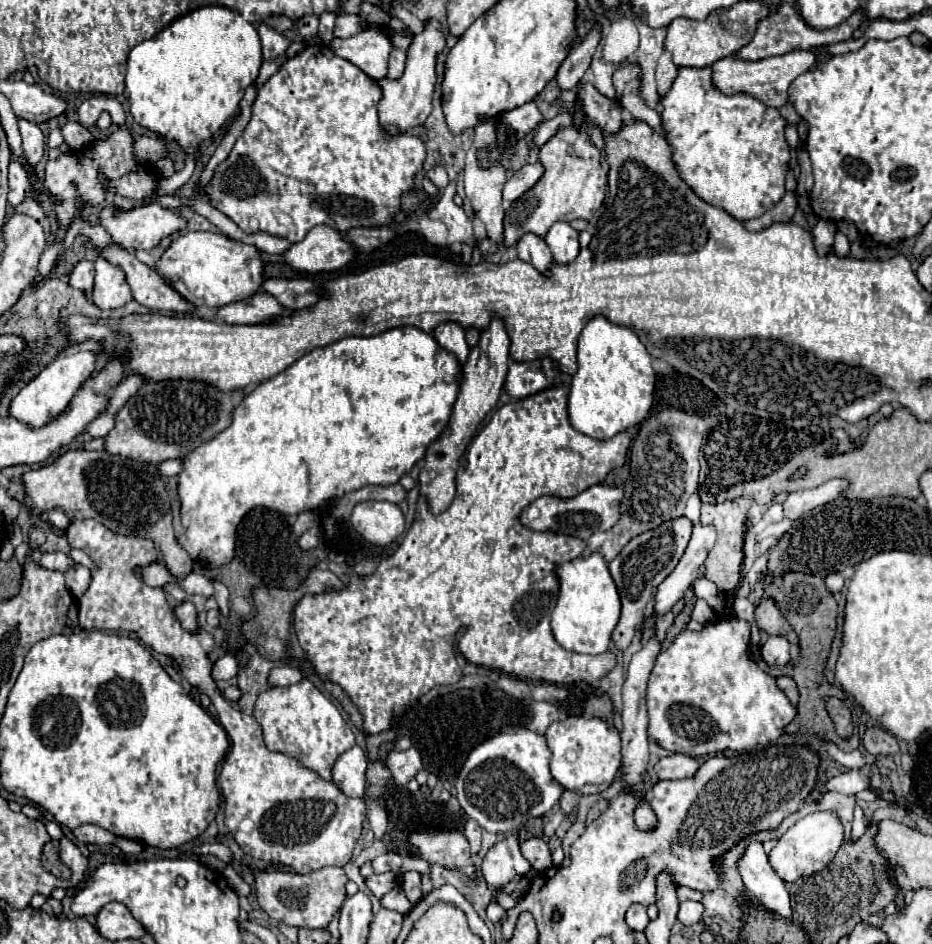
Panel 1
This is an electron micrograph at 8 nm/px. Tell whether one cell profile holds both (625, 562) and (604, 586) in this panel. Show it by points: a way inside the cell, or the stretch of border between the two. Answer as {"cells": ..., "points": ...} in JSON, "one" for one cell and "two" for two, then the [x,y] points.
{"cells":"two","points":[[608,565],[609,572],[613,577],[613,582],[615,582],[615,586],[617,587],[621,601],[620,618],[617,627],[613,632],[612,641]]}

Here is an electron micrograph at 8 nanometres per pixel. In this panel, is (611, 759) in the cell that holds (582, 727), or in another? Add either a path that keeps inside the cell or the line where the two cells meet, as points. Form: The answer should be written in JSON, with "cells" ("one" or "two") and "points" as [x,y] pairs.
{"cells":"one","points":[[595,746]]}

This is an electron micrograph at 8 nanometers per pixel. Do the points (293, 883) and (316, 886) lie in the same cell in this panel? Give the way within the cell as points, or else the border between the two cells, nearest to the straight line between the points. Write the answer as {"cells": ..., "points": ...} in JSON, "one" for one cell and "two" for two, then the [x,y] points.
{"cells":"one","points":[[304,882]]}

